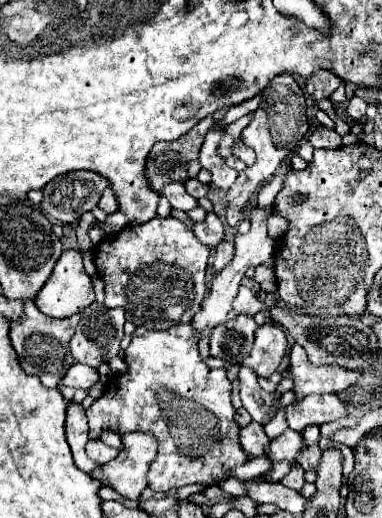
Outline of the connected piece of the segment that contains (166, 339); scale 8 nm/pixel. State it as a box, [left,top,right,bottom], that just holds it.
[87,324,249,492]

